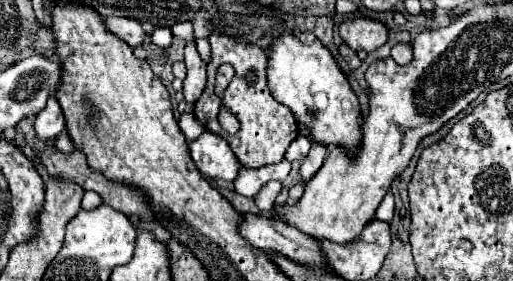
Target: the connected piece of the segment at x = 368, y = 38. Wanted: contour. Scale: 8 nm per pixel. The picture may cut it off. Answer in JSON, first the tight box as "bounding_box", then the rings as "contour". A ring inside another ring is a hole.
{"bounding_box":[339,16,387,54],"contour":[[[363,16],[343,20],[339,24],[339,34],[341,34],[343,42],[355,52],[365,50],[369,54],[369,52],[375,52],[377,48],[381,48],[387,42],[385,24],[379,22],[379,20],[363,18]]]}

